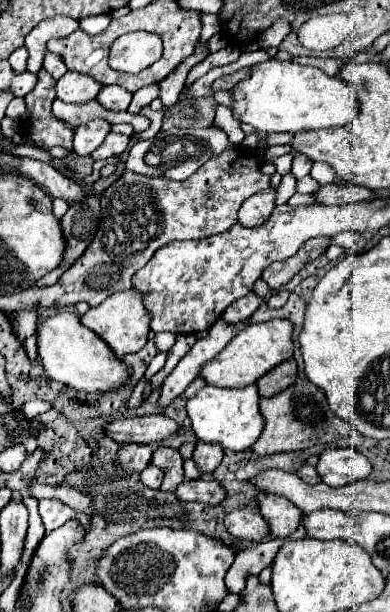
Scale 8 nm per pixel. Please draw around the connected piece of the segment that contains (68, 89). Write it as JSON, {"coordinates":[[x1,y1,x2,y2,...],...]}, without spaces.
{"coordinates":[[66,72,56,82,56,98,64,100,64,102,88,102,88,100,96,98,100,88,102,88,102,84,90,76]]}

